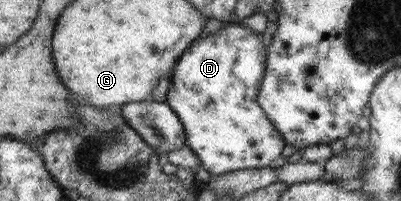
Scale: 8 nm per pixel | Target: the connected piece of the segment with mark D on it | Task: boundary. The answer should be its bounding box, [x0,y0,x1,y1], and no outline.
[166,23,286,175]

